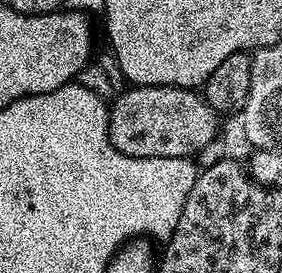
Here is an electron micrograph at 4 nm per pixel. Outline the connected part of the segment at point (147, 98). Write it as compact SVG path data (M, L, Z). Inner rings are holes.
M132 86L115 95L108 112L110 144L135 158L192 158L216 138L218 115L187 86Z

